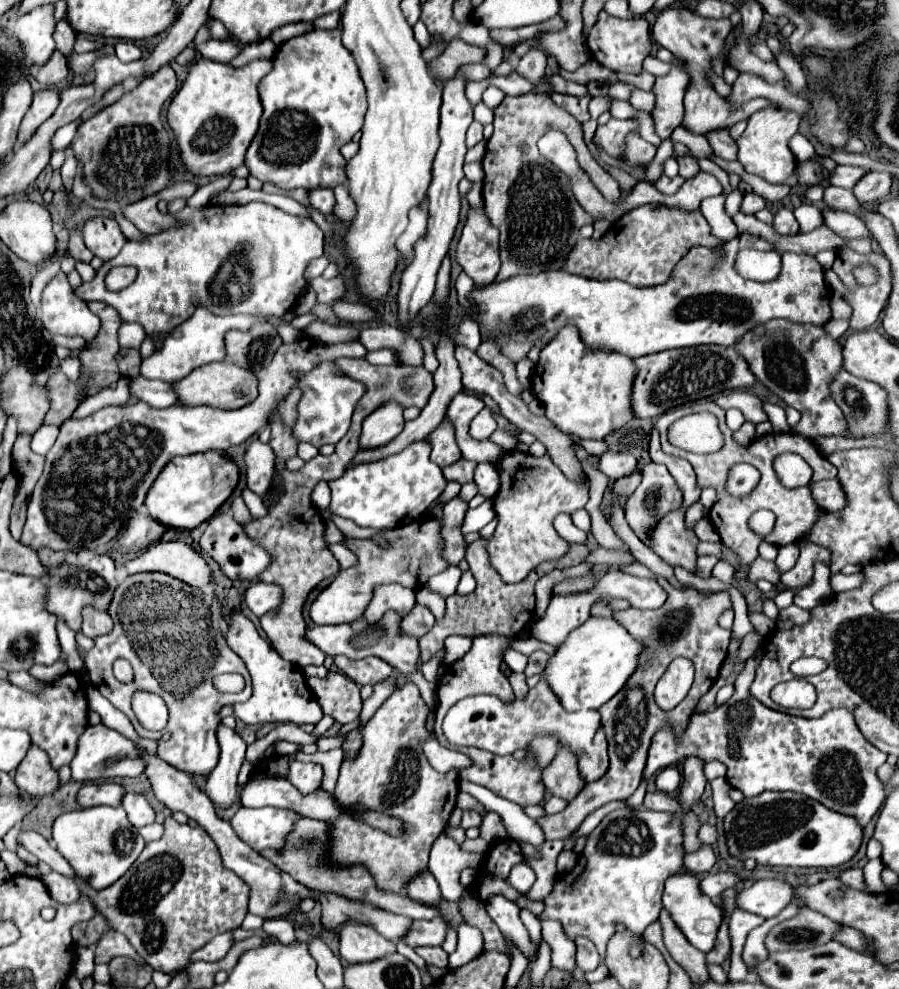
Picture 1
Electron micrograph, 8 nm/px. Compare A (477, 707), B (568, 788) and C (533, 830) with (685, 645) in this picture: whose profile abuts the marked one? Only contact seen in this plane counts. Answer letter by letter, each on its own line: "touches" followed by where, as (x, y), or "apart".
A: touches (600, 716)
B: touches (578, 792)
C: touches (542, 829)

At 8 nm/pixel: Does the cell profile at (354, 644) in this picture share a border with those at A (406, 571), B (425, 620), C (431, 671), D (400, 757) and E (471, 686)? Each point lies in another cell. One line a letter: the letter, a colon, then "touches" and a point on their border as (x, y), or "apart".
A: touches (341, 623)
B: touches (405, 634)
C: touches (424, 676)
D: touches (420, 694)
E: touches (436, 697)

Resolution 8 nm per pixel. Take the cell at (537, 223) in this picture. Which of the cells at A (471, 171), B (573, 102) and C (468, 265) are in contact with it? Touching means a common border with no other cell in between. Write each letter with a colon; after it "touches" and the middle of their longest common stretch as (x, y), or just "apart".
A: touches (483, 172)
B: touches (564, 108)
C: touches (498, 240)

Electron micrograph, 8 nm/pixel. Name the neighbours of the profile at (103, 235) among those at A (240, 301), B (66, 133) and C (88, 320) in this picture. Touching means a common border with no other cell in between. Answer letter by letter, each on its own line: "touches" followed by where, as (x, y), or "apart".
A: touches (118, 252)
B: apart
C: apart

